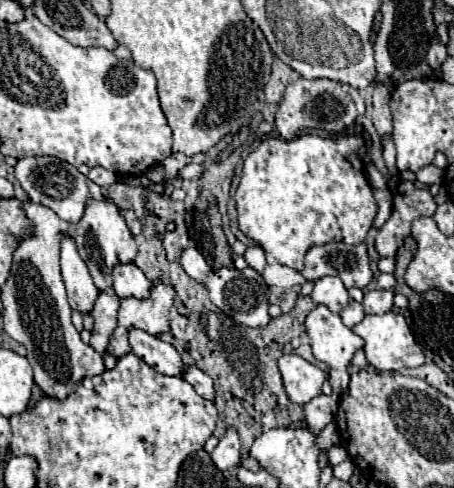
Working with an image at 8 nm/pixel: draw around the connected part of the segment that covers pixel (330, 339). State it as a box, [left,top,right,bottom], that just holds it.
[304,306,364,398]

